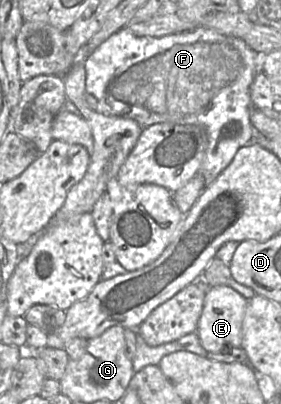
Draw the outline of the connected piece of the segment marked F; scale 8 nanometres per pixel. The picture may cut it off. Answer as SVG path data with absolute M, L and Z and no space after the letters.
M204 26L163 37L139 37L125 27L88 55L84 66L86 93L97 99L98 113L130 118L144 128L157 123L204 127L208 146L199 174L207 185L229 166L241 147L253 142L250 88L260 71L260 55L242 39Z

